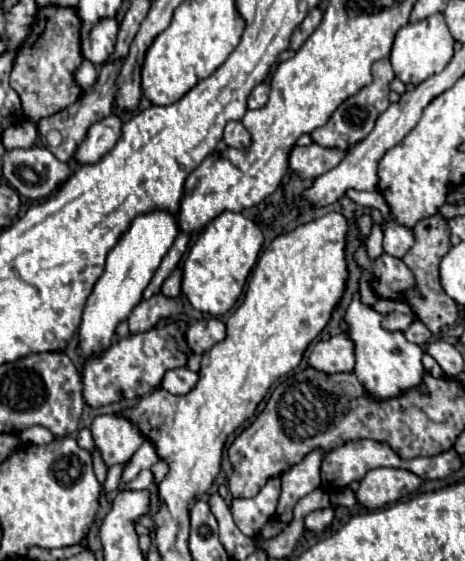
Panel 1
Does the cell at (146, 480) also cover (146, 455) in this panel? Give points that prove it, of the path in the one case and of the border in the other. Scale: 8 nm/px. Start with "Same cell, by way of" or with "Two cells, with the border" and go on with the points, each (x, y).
Two cells, with the border (127, 483), (131, 482), (131, 480), (134, 480), (139, 475), (139, 472), (141, 472), (141, 470), (151, 469)

